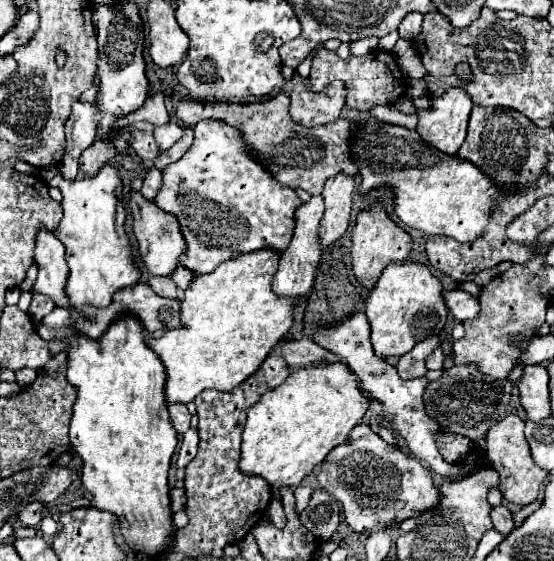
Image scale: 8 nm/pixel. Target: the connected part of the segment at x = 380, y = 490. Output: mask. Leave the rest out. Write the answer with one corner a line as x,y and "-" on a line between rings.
358,424
350,432
348,442
336,446
326,456
316,478
326,492
342,502
346,522
358,534
370,532
376,526
388,526
388,522
400,524
402,520
416,518
418,514
414,512
432,510
436,500
440,500
440,490
430,470
400,448
384,442
366,424

